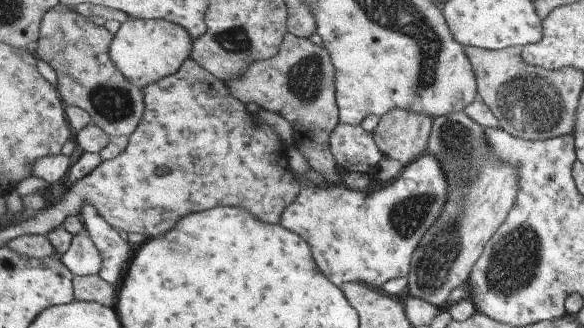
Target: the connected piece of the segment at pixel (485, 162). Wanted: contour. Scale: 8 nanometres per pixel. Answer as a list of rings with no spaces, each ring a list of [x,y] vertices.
[[[462,111],[434,117],[433,130],[425,152],[441,160],[449,193],[433,225],[426,230],[413,256],[407,287],[412,297],[422,299],[438,309],[444,308],[448,292],[466,282],[468,272],[481,256],[486,241],[494,234],[513,205],[517,191],[517,167],[502,163],[491,153],[485,132]]]

